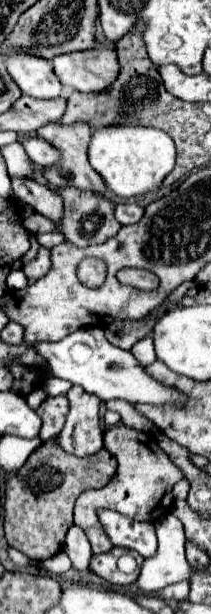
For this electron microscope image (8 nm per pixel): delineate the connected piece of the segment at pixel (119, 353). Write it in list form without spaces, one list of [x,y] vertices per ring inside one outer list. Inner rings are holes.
[[[88,326],[76,330],[58,342],[36,342],[34,348],[48,360],[48,366],[56,378],[70,380],[72,384],[82,386],[86,392],[96,394],[102,402],[108,400],[126,400],[130,404],[150,404],[150,406],[186,406],[186,394],[174,386],[166,386],[160,380],[152,378],[146,368],[132,356],[132,352],[122,350],[106,342],[102,328]]]

